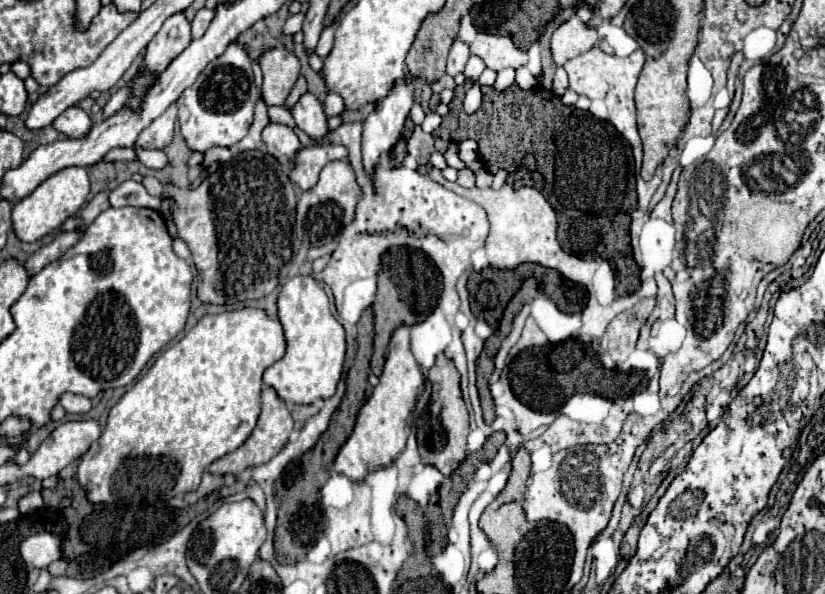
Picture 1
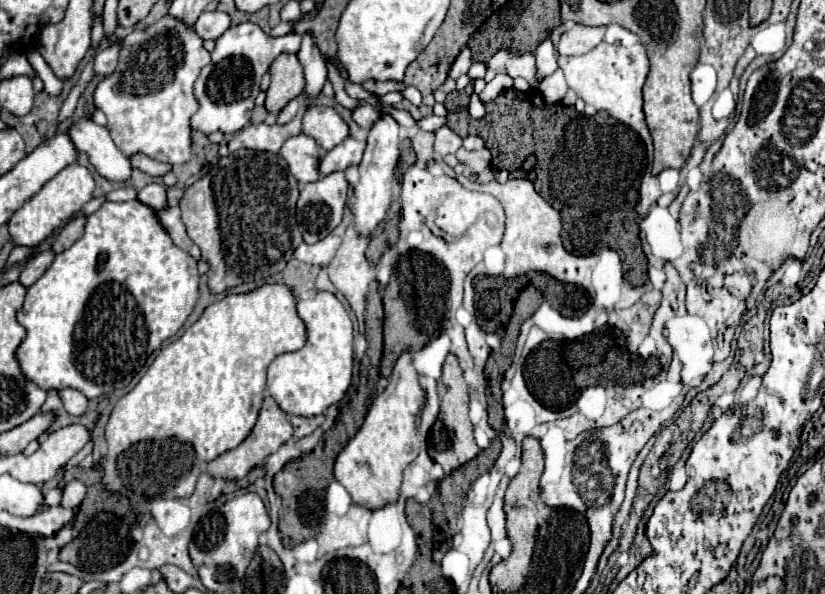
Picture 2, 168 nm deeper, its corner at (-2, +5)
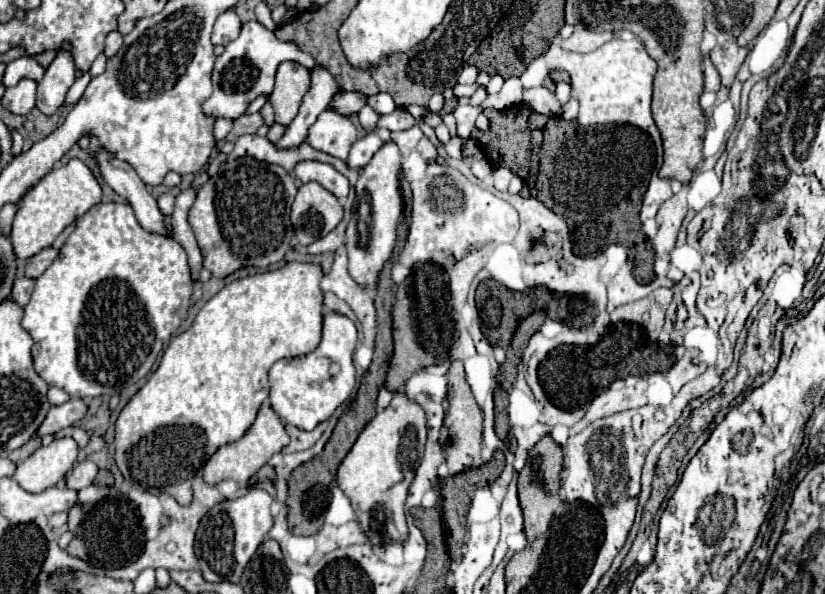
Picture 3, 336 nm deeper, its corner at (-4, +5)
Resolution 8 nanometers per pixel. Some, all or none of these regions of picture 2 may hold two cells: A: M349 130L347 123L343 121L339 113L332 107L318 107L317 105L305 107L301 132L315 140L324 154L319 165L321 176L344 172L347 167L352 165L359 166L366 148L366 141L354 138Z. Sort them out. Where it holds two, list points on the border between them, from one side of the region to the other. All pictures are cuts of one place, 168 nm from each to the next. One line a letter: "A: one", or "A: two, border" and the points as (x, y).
A: two, border (350, 135), (336, 144), (323, 153)

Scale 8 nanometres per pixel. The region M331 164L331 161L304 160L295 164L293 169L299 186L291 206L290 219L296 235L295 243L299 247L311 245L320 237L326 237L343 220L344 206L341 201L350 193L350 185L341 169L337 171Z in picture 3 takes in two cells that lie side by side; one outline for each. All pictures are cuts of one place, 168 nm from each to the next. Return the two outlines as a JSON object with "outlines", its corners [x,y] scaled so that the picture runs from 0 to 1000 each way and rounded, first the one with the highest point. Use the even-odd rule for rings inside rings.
{"outlines":[[[[362,271],[358,276],[355,293],[362,310],[383,305],[398,323],[410,332],[410,337],[416,338],[419,328],[424,325],[423,305],[421,298],[416,296],[413,285],[408,288],[401,276],[401,271]]],[[[383,305],[362,310],[352,369],[362,416],[395,399],[416,370],[417,347],[410,332]]]]}

